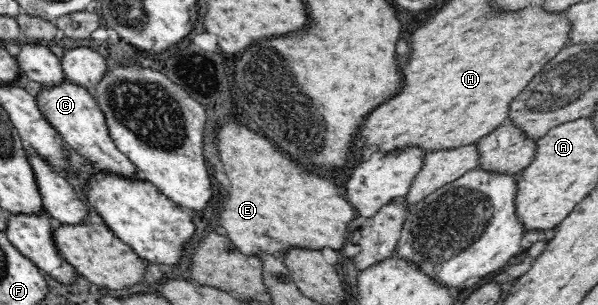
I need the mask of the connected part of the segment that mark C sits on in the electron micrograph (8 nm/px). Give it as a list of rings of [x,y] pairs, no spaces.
[[[65,79],[61,84],[52,87],[43,86],[42,90],[34,97],[38,101],[39,111],[62,136],[64,142],[67,142],[81,156],[85,156],[98,170],[115,173],[115,175],[125,175],[131,179],[140,178],[132,160],[129,160],[117,148],[114,140],[110,137],[105,115],[85,87]]]

